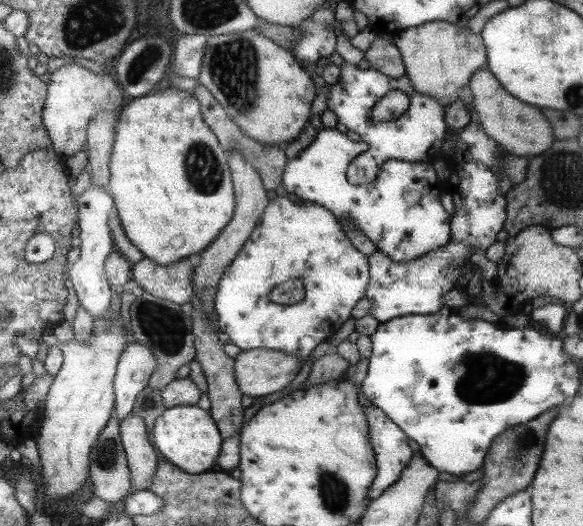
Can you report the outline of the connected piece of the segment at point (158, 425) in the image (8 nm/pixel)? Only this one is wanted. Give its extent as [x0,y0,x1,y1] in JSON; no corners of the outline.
[153,405,221,474]

